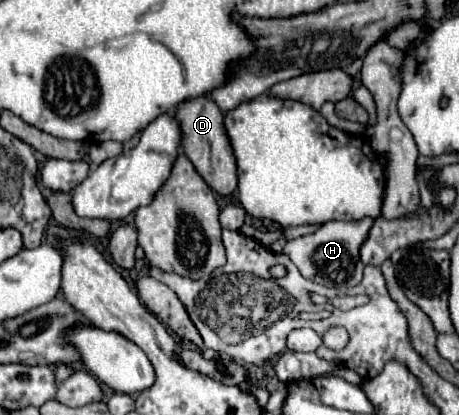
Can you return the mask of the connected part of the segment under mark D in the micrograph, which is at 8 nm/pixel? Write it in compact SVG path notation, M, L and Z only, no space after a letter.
M208 94L190 98L190 100L180 102L174 108L174 118L180 124L184 154L192 160L192 164L196 166L196 170L202 174L202 178L206 180L206 184L212 190L216 190L222 196L230 196L238 186L236 158L232 152L232 146L230 146L230 138L224 128L224 114L220 112L218 104L212 102Z

